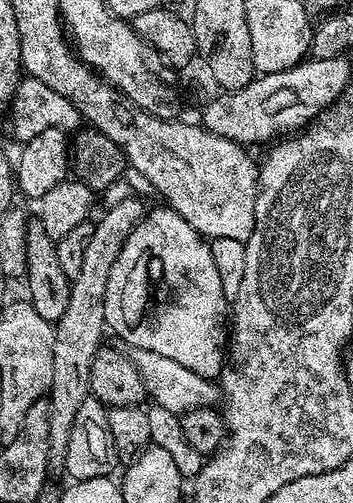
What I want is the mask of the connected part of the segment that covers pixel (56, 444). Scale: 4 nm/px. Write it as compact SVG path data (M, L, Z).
M128 197L121 200L120 203L108 206L104 211L105 213L100 219L94 220L93 237L89 237L89 245L85 247L85 258L81 261L81 269L78 271L77 277L71 281L69 305L65 309L65 313L61 313L59 322L54 324L53 381L45 398L49 405L49 461L51 467L55 469L62 468L65 461L65 449L69 449L69 433L73 429L73 417L77 415L77 409L81 409L81 401L88 399L91 390L91 366L104 342L103 331L105 332L107 327L105 289L109 285L109 273L113 273L113 261L117 261L129 233L133 233L133 229L142 221L145 206L143 207L141 200Z

